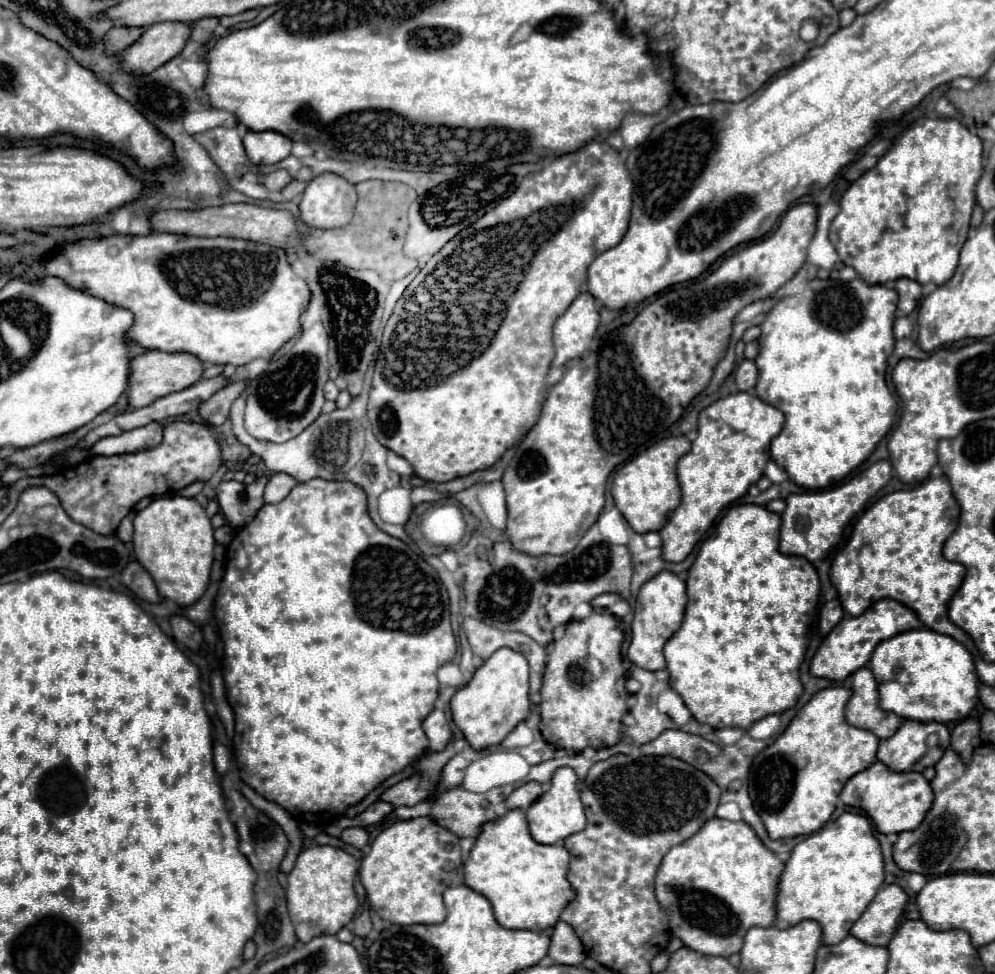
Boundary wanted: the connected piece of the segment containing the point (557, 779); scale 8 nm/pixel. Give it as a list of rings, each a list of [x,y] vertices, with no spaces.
[[[559,768],[551,780],[551,788],[539,798],[535,800],[529,810],[527,810],[527,822],[529,822],[529,830],[535,842],[539,844],[559,844],[563,842],[567,836],[579,832],[585,828],[587,820],[585,820],[585,812],[583,812],[583,804],[579,800],[579,790],[577,790],[577,776],[571,768]]]

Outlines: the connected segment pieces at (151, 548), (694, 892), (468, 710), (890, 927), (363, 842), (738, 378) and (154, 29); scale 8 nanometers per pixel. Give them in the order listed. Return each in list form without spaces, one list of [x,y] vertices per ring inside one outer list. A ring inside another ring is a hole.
[[[180,494],[157,497],[147,508],[137,512],[133,526],[135,556],[153,576],[159,594],[179,606],[197,602],[209,584],[215,546],[213,526],[203,506],[195,498]]]
[[[711,818],[695,836],[683,844],[673,846],[663,856],[655,878],[655,894],[659,904],[669,914],[673,936],[681,938],[683,944],[695,952],[699,950],[701,954],[729,958],[743,948],[743,938],[751,926],[773,926],[777,916],[775,898],[779,892],[779,876],[783,868],[785,864],[757,838],[747,822]]]
[[[499,648],[451,698],[453,722],[465,734],[473,750],[499,746],[503,738],[527,718],[529,708],[529,662],[521,652],[511,648]]]
[[[885,884],[879,888],[863,916],[853,924],[851,934],[859,940],[865,940],[867,944],[887,946],[907,904],[909,894],[899,884]]]
[[[347,828],[347,830],[341,832],[339,838],[341,838],[341,842],[351,844],[351,846],[355,846],[359,850],[363,850],[367,846],[367,840],[369,840],[369,836],[367,836],[367,832],[363,828]]]
[[[743,360],[735,370],[735,382],[737,388],[743,392],[749,392],[757,384],[757,366],[753,360]]]
[[[159,22],[149,26],[143,36],[121,54],[123,68],[149,74],[175,58],[191,36],[187,22]]]

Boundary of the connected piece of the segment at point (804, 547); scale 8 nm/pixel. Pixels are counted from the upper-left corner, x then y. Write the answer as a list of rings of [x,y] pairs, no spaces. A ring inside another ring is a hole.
[[[879,460],[833,490],[791,494],[787,498],[787,508],[781,514],[779,550],[787,556],[803,556],[809,562],[825,558],[829,554],[829,550],[843,540],[845,526],[865,508],[865,504],[883,486],[887,486],[889,480],[891,480],[891,462]]]

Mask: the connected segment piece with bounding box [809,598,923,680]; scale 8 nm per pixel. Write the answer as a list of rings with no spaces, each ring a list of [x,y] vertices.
[[[891,598],[877,600],[877,604],[867,608],[861,616],[843,618],[827,634],[827,638],[823,640],[823,644],[815,652],[809,670],[813,676],[819,676],[819,678],[845,680],[847,676],[851,676],[853,672],[857,672],[859,668],[863,668],[869,662],[875,646],[881,640],[887,640],[899,632],[907,632],[907,630],[915,630],[915,628],[923,628],[923,622],[919,620],[919,616],[911,608],[907,608],[901,602],[891,600]]]

